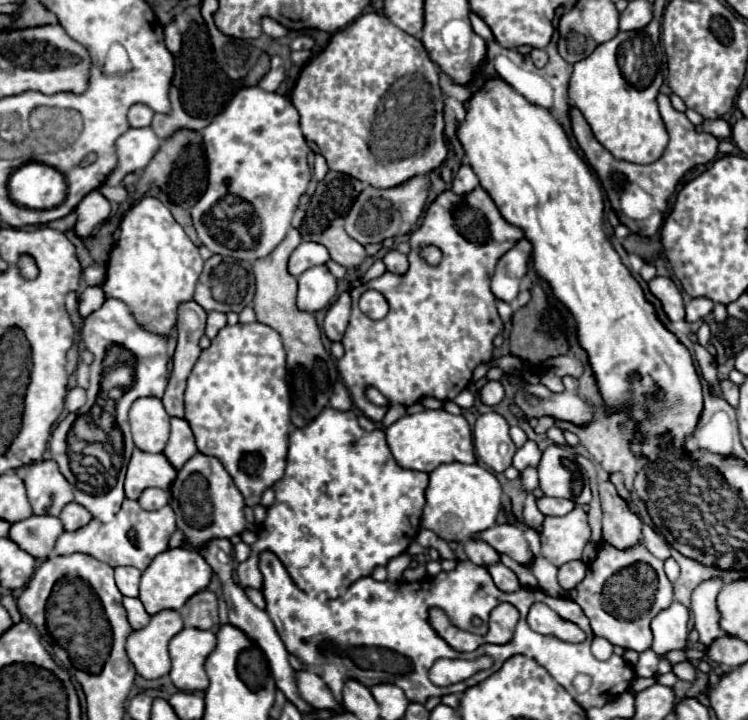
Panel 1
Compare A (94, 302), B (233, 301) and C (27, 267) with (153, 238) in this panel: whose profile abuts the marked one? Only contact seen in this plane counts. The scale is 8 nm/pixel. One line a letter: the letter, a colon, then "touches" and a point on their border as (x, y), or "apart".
A: touches (103, 291)
B: touches (198, 278)
C: apart

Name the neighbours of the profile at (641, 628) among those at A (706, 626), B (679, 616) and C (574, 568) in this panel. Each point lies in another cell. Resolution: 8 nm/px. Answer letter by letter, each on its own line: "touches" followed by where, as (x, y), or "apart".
A: apart
B: touches (652, 620)
C: touches (583, 578)

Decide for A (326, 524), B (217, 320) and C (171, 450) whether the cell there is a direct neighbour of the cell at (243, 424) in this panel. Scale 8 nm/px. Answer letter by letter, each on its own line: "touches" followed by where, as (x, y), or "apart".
A: touches (286, 458)
B: touches (219, 330)
C: touches (192, 432)

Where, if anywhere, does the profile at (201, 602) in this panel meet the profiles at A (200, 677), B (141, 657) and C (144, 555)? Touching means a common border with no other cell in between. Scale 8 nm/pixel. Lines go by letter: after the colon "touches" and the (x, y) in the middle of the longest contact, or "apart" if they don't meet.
A: touches (198, 628)
B: touches (181, 618)
C: apart

